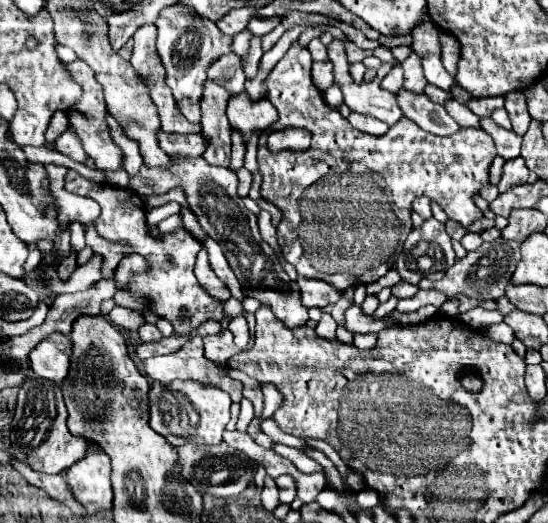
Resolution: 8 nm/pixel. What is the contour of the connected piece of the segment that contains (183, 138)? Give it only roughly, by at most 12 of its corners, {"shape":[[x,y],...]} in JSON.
{"shape":[[163,133],[159,145],[171,157],[203,155],[207,139],[199,133]]}

